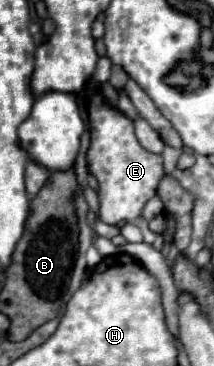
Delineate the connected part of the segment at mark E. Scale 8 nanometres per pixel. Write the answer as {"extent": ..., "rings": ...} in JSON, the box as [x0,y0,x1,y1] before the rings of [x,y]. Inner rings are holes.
{"extent":[87,93,163,225],"rings":[[[97,93],[89,107],[91,123],[91,147],[87,153],[93,175],[99,181],[99,213],[109,225],[119,221],[133,221],[141,215],[145,203],[155,195],[157,185],[163,177],[161,155],[143,149],[135,137],[135,127],[123,113],[113,111],[105,105],[101,93]]]}

